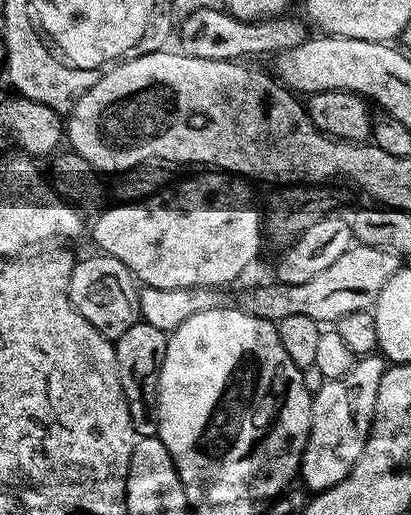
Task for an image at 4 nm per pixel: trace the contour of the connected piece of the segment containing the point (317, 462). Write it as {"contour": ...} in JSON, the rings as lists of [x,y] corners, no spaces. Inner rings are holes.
{"contour":[[[381,354],[355,359],[352,370],[348,370],[346,376],[341,380],[325,381],[321,390],[313,393],[310,402],[310,433],[300,465],[300,480],[306,483],[304,488],[307,493],[332,490],[336,482],[344,482],[352,466],[356,466],[360,454],[364,454],[364,446],[374,421],[380,378],[384,378],[387,367],[388,361]]]}

